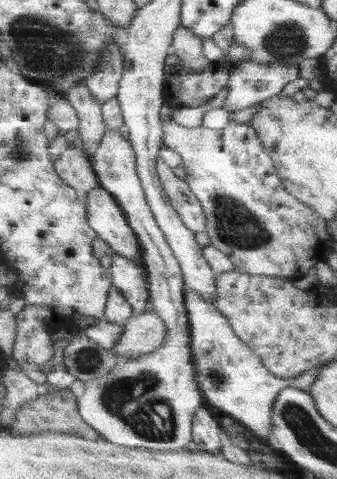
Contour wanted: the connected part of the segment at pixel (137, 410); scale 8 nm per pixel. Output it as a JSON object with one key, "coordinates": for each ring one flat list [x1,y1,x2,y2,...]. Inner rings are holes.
{"coordinates":[[106,129,93,158,100,186,114,194,139,240,150,302,154,311,165,321,168,335,161,350,117,364,108,375,83,382,84,392,77,398,78,409,81,416,109,442,159,452,181,451,194,440,195,413,205,402,191,352,190,316,186,307,182,266,146,199,137,172,136,154,129,139,117,129]]}

